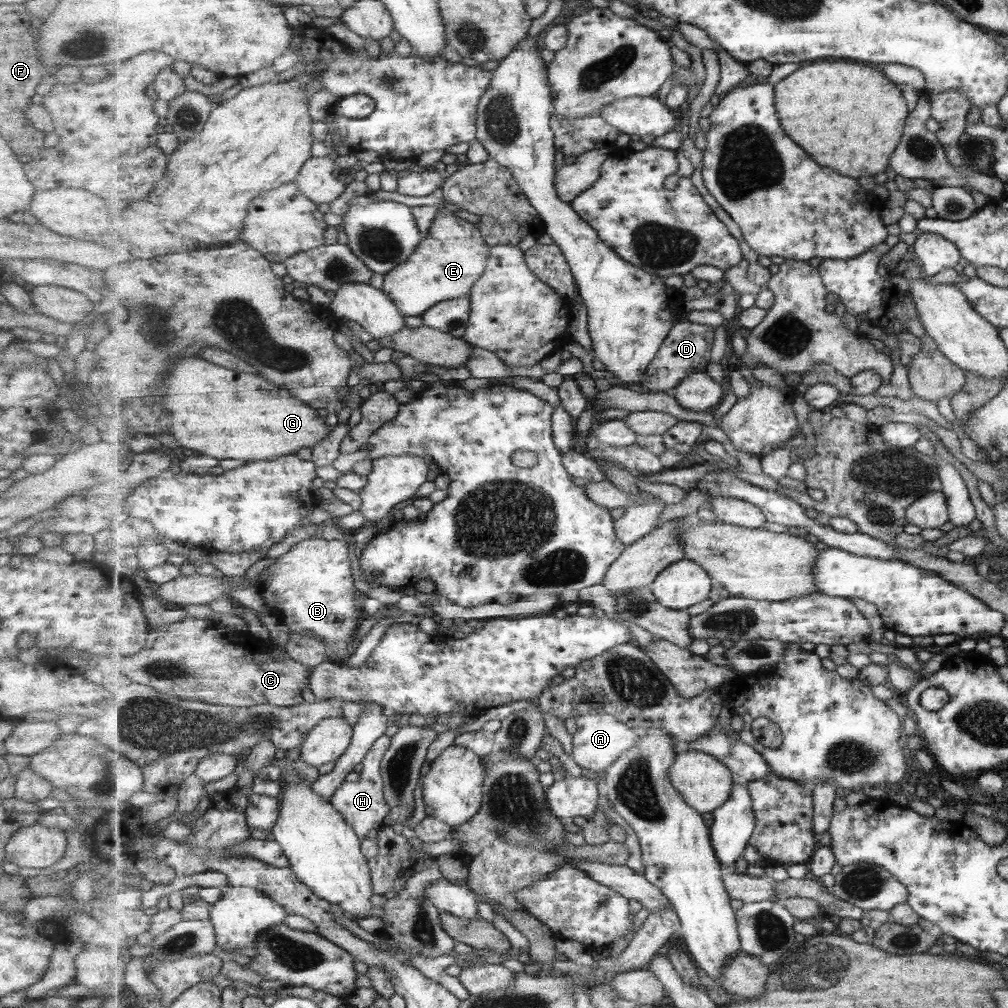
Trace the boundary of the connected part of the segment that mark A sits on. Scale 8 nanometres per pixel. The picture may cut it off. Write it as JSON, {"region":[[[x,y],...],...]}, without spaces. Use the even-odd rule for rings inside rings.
{"region":[[[588,712],[576,719],[577,729],[573,733],[573,749],[570,754],[573,760],[581,766],[597,773],[609,769],[625,752],[633,748],[640,739],[637,732],[628,724],[601,712]]]}

